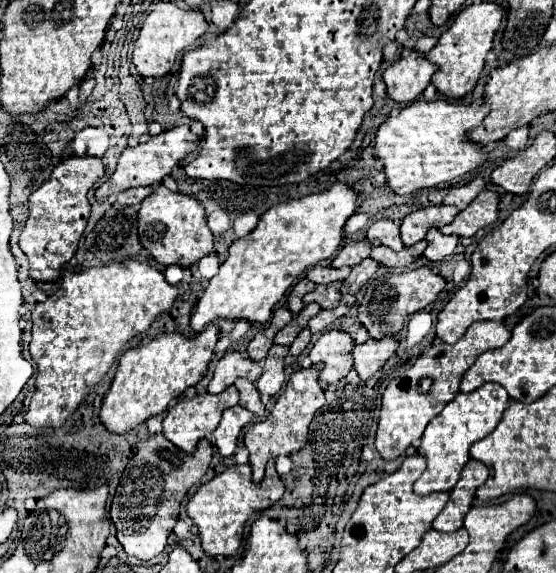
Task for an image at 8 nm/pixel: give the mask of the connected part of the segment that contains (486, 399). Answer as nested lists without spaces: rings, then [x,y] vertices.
[[[482,384],[474,392],[458,392],[456,398],[444,406],[444,410],[430,420],[430,424],[424,430],[420,452],[428,460],[426,472],[414,482],[416,494],[430,494],[430,492],[450,492],[464,468],[464,464],[470,460],[468,448],[472,442],[482,440],[488,436],[496,424],[502,418],[502,412],[508,408],[508,392],[500,384]]]

